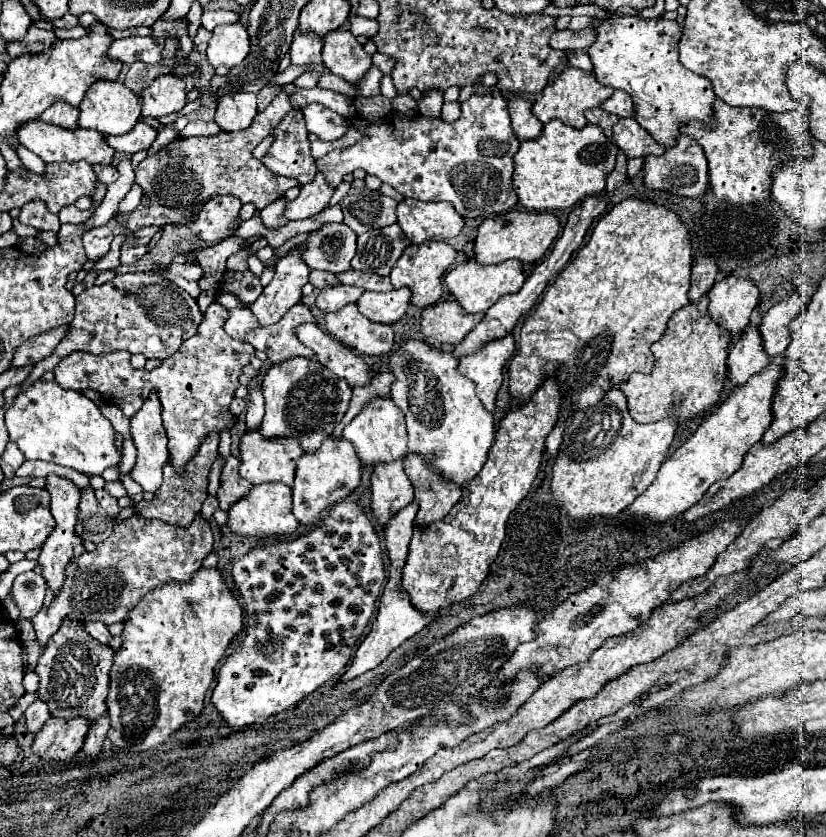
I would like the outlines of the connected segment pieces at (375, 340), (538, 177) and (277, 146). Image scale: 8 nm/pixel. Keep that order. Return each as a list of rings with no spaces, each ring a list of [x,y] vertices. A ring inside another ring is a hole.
[[[348,304],[334,314],[326,314],[324,320],[328,334],[360,354],[386,356],[394,346],[392,328],[388,324],[368,320],[358,312],[356,304]]]
[[[550,120],[538,138],[522,140],[520,150],[514,154],[512,186],[518,202],[526,210],[548,212],[572,208],[586,196],[602,194],[606,176],[614,170],[616,154],[618,146],[604,136],[600,126],[586,124],[582,130],[576,130],[560,120]]]
[[[292,108],[272,130],[272,138],[274,142],[262,158],[264,166],[278,176],[298,180],[302,186],[312,182],[318,170],[310,154],[310,142],[302,112]]]

